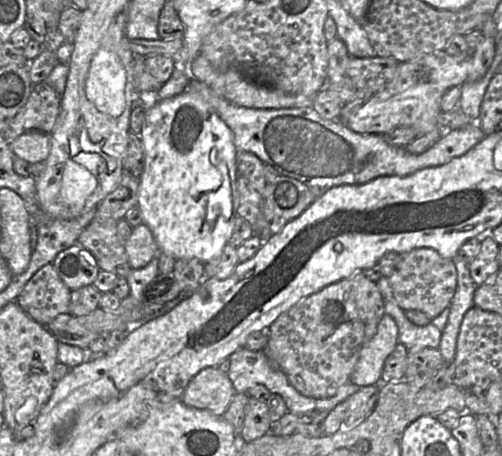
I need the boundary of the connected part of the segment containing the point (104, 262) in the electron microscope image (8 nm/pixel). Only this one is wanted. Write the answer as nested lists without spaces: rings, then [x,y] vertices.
[[[117,221],[90,222],[79,235],[77,243],[94,256],[100,270],[112,272],[118,278],[127,278],[131,267],[125,245],[117,235]]]

